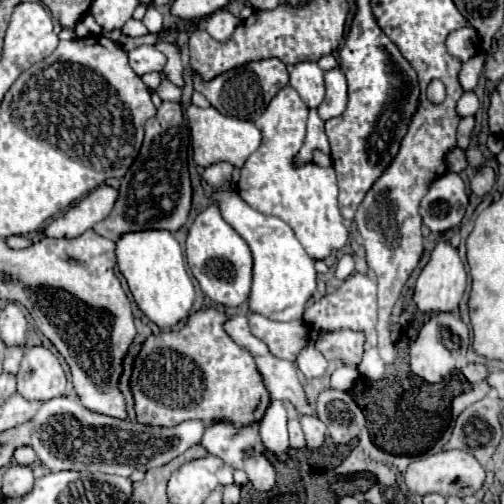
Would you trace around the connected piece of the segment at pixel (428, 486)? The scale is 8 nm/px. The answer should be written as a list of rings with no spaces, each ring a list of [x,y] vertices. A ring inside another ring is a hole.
[[[442,450],[438,454],[421,454],[408,466],[406,472],[406,486],[410,492],[414,494],[430,494],[430,492],[438,492],[444,496],[468,496],[474,494],[482,482],[484,482],[486,474],[484,468],[476,462],[476,458],[472,458],[472,454],[468,454],[466,450]]]

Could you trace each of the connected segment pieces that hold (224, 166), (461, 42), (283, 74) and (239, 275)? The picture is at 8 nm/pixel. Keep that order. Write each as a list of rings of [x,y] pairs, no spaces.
[[[218,162],[212,164],[204,170],[202,178],[212,186],[212,188],[228,188],[230,186],[230,176],[232,176],[232,164],[228,162]]]
[[[464,26],[464,28],[448,34],[446,48],[448,48],[450,56],[458,58],[460,62],[466,62],[480,52],[480,38],[472,26]]]
[[[264,58],[264,60],[248,62],[246,70],[244,66],[238,66],[214,76],[212,80],[204,80],[200,74],[194,72],[192,84],[194,84],[194,90],[202,92],[210,100],[210,104],[224,116],[232,116],[240,120],[256,120],[266,110],[272,96],[288,84],[288,70],[286,70],[286,64],[280,62],[278,58]]]
[[[216,204],[208,206],[204,212],[196,216],[188,230],[186,238],[186,260],[188,266],[198,280],[204,296],[208,296],[214,304],[222,304],[226,308],[240,306],[248,294],[252,284],[252,254],[248,244],[240,238],[240,234],[224,222]]]

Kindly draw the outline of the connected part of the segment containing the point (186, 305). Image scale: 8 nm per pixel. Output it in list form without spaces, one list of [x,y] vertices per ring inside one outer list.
[[[168,230],[126,232],[116,240],[116,260],[138,308],[160,328],[186,318],[194,304],[194,284],[184,268],[182,248]]]

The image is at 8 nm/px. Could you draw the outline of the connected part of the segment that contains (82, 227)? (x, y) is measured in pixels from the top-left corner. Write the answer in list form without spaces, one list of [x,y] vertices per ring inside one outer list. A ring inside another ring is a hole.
[[[98,186],[84,200],[72,206],[64,216],[52,220],[44,236],[48,238],[78,238],[96,222],[104,220],[118,200],[118,190],[112,186]]]

